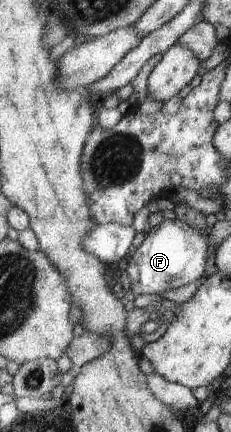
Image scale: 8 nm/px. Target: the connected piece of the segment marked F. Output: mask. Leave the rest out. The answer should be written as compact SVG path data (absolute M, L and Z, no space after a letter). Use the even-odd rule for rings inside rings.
M176 218L164 219L160 225L149 229L126 267L134 296L149 294L157 299L168 290L203 281L208 271L208 236Z

